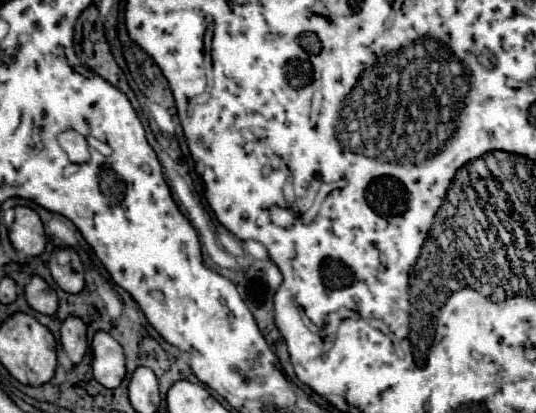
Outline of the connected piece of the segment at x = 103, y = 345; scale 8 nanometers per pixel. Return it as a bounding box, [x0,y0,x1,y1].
[92,332,126,388]

